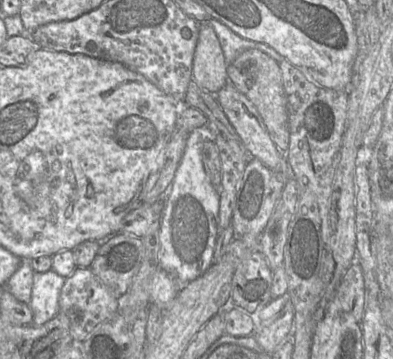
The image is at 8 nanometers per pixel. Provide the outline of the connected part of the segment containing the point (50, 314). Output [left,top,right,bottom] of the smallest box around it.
[29,269,66,326]

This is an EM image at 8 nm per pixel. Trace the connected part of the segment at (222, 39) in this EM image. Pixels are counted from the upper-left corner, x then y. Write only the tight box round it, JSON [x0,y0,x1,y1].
[206,18,284,66]

